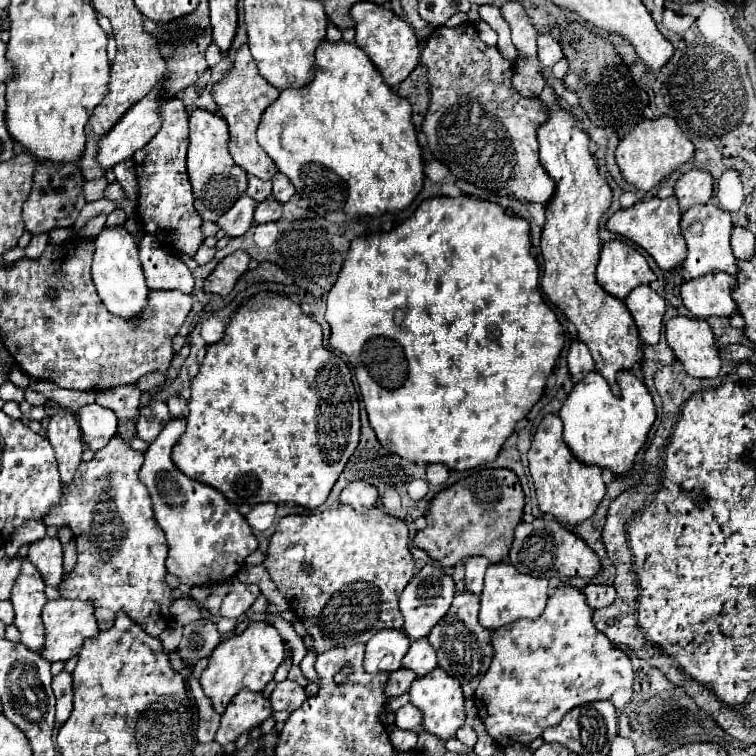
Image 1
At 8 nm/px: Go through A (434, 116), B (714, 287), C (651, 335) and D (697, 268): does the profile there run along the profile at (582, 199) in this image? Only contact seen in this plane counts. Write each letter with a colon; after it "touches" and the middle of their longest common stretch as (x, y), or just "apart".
A: touches (541, 162)
B: apart
C: touches (633, 321)
D: apart

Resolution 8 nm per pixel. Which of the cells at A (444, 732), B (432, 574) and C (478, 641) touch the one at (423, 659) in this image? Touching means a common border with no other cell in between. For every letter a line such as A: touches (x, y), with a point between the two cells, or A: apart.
A: touches (427, 674)
B: touches (418, 639)
C: touches (434, 650)

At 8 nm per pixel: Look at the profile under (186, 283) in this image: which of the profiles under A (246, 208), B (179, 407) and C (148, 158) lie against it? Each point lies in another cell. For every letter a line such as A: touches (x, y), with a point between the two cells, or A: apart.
A: apart
B: apart
C: touches (164, 243)

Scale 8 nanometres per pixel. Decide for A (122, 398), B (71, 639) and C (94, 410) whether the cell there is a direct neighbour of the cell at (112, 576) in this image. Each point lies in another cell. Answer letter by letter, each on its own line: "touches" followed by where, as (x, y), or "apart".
A: touches (122, 439)
B: touches (91, 605)
C: touches (106, 445)

